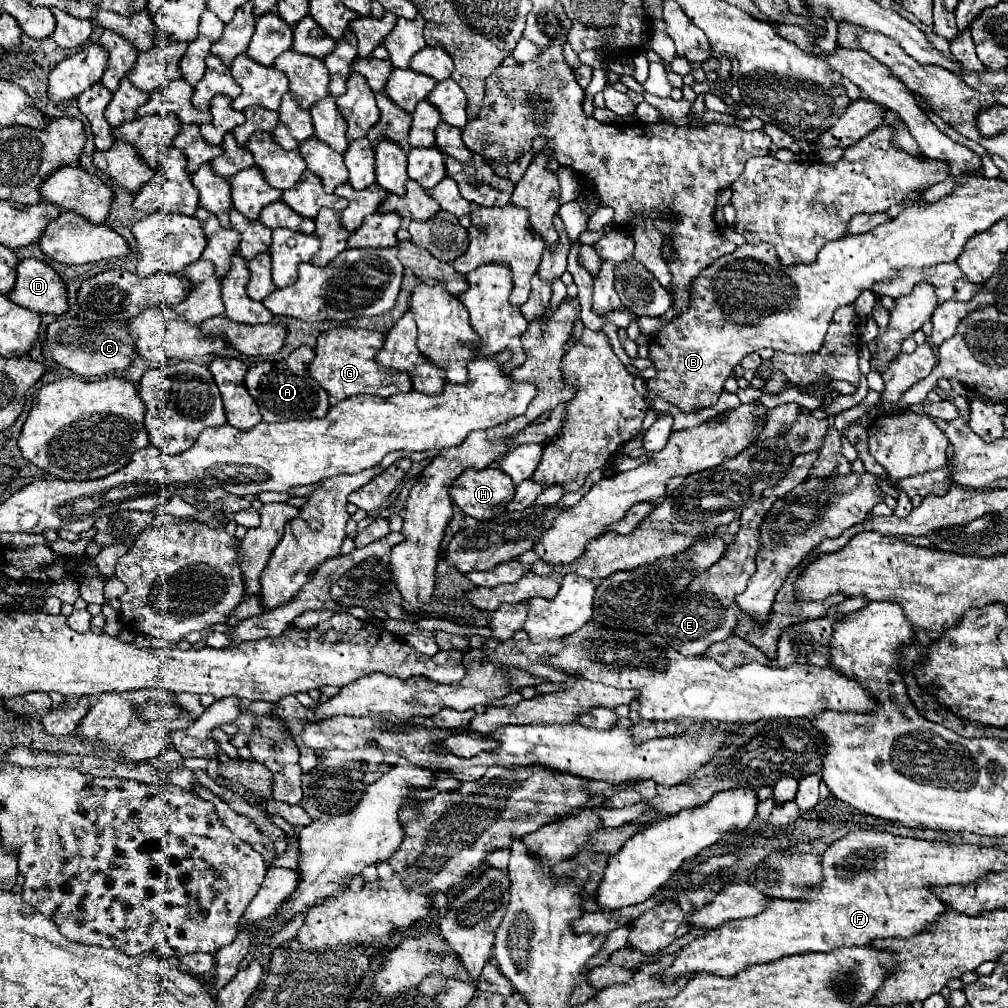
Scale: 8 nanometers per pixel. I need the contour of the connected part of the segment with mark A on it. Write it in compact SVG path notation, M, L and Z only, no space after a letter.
M299 346L287 358L279 362L261 360L247 370L245 386L249 388L251 396L255 398L259 412L265 422L283 422L283 420L311 420L323 418L329 410L329 396L319 386L317 380L309 374L309 362L313 360L315 352L309 346Z

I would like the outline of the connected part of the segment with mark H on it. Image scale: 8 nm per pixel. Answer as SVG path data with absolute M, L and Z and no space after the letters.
M485 468L481 472L465 470L463 476L459 476L451 488L453 502L463 510L463 514L473 516L477 520L491 520L499 516L509 504L509 500L513 500L513 496L515 496L515 484L499 468Z

